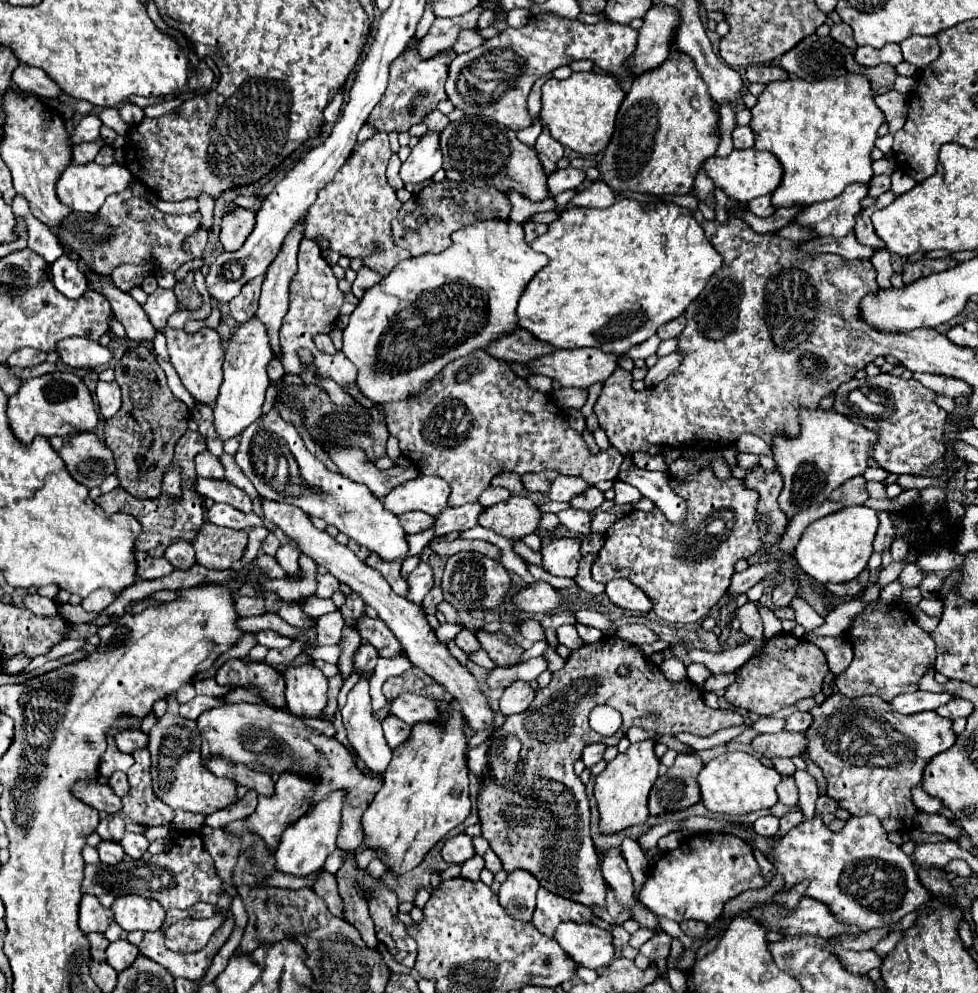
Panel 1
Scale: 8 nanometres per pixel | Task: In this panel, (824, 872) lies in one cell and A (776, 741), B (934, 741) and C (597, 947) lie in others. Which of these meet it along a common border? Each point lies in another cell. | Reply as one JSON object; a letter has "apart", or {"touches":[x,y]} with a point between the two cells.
{"A":"apart","B":{"touches":[877,818]},"C":"apart"}

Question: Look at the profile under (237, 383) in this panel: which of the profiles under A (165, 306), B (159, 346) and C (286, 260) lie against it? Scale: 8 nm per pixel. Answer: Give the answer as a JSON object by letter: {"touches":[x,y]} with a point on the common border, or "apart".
{"A":"apart","B":"apart","C":{"touches":[267,334]}}

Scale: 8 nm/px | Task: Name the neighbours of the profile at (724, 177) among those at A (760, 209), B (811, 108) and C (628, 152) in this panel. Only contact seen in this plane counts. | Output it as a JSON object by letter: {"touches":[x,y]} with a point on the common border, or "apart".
{"A":{"touches":[758,196]},"B":{"touches":[777,160]},"C":{"touches":[705,160]}}

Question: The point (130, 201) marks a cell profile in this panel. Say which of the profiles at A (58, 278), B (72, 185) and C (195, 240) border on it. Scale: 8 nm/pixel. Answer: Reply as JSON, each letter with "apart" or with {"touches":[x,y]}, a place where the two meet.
{"A":{"touches":[75,257]},"B":{"touches":[101,205]},"C":{"touches":[185,239]}}

